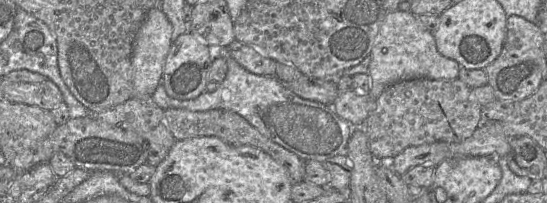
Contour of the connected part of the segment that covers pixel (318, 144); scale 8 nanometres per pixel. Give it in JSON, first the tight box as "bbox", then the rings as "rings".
{"bbox":[152,48,354,161],"rings":[[[213,48],[214,56],[226,59],[227,74],[221,85],[213,92],[204,91],[190,100],[170,97],[161,83],[152,95],[154,102],[163,110],[184,108],[190,111],[225,109],[245,118],[262,135],[296,154],[305,161],[328,161],[337,155],[347,156],[348,142],[354,126],[339,117],[332,104],[301,98],[275,76],[262,76],[249,72],[233,59],[228,48]]]}

